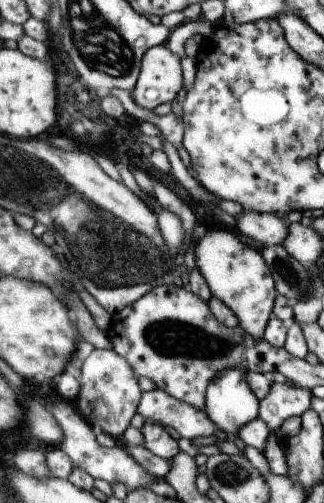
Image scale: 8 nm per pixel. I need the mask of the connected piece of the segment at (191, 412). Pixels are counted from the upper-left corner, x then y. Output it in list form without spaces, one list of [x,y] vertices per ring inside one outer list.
[[[160,388],[144,393],[138,413],[144,421],[161,422],[165,426],[174,428],[181,437],[190,441],[211,435],[222,441],[227,440],[227,433],[222,431],[206,412],[176,399]]]

